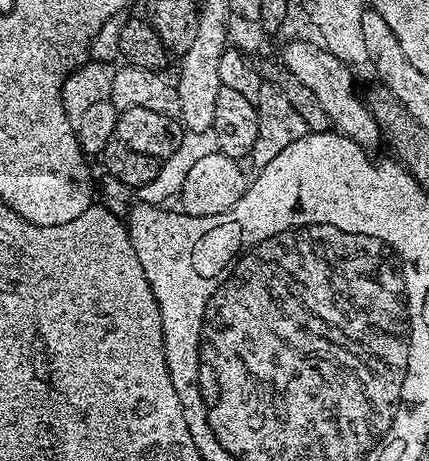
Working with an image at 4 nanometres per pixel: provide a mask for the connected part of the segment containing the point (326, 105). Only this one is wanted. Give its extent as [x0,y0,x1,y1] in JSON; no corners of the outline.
[279,43,382,149]

